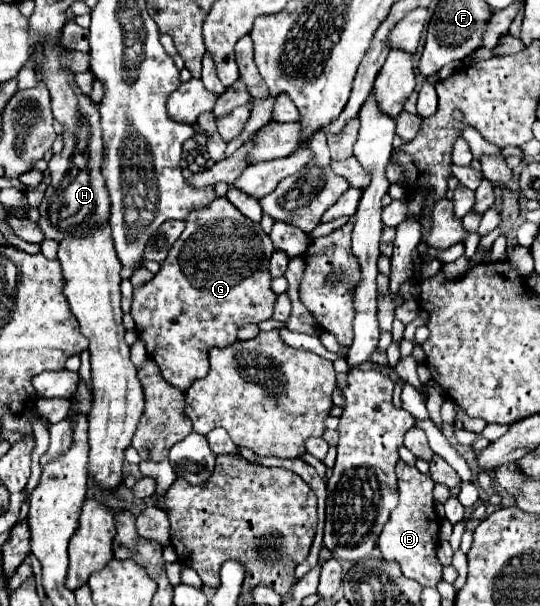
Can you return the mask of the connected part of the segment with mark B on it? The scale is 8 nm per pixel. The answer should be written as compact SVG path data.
M397 461L397 479L399 479L399 503L391 511L389 521L385 523L379 535L381 555L389 561L397 561L405 577L415 579L423 587L435 587L441 581L441 563L437 561L437 539L439 539L439 515L433 505L433 479L429 473L419 473L417 467L411 467L403 461Z

